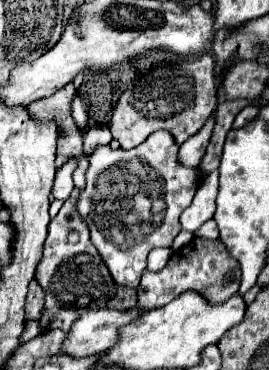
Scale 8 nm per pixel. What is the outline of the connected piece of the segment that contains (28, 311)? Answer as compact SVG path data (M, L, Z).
M36 280L30 282L28 296L26 296L26 306L24 306L25 320L38 320L40 318L40 308L42 308L42 292Z

